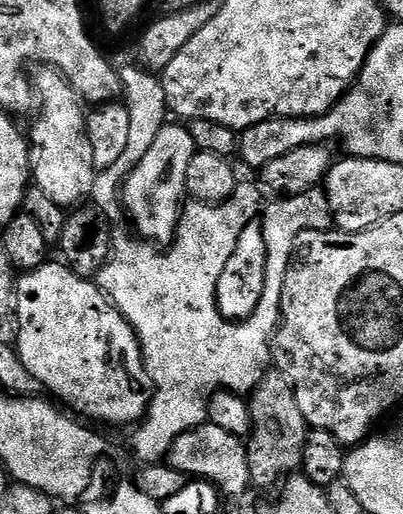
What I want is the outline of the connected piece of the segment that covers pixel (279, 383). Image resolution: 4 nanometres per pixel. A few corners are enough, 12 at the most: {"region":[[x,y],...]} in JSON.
{"region":[[267,370],[249,392],[253,486],[303,466],[308,424],[289,381]]}

